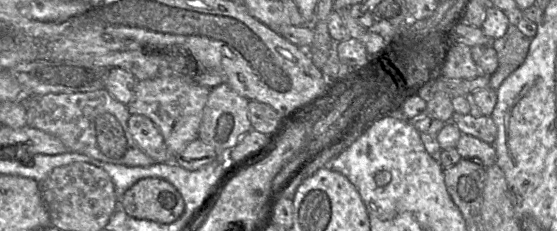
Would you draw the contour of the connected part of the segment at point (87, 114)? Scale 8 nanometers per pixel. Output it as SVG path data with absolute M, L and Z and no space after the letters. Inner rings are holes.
M105 88L81 93L32 95L26 100L27 125L60 139L70 152L102 162L147 167L156 163L134 141L129 128L128 107Z

